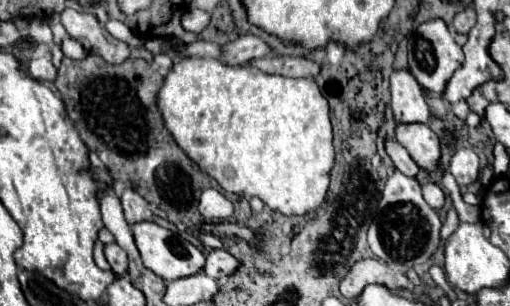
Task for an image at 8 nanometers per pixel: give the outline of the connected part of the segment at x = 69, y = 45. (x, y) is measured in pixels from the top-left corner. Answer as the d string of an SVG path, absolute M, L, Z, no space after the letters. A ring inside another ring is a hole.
M65 38L61 48L63 48L63 54L67 58L73 58L73 60L83 60L87 56L87 50L79 42L75 42L73 38Z

